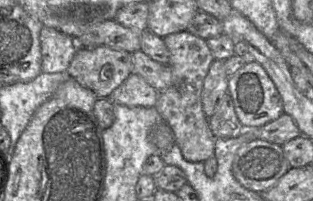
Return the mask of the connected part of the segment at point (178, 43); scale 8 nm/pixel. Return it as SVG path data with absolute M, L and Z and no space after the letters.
M187 30L169 34L163 37L169 51L171 68L171 85L159 91L156 109L163 120L174 133L175 144L181 150L183 157L189 162L204 162L214 156L216 137L212 133L209 121L202 107L202 88L204 78L214 61L205 39Z

